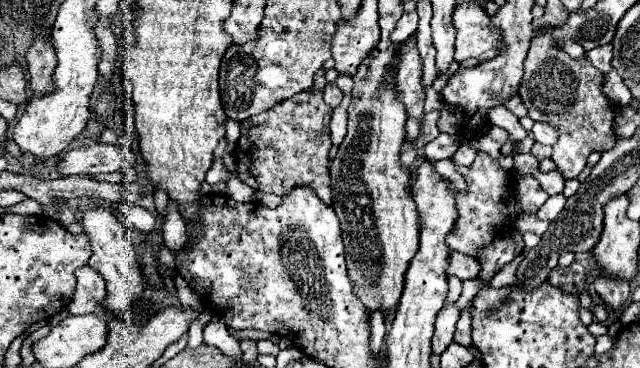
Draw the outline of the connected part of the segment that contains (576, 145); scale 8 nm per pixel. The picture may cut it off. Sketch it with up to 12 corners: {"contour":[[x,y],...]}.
{"contour":[[533,36],[519,88],[565,180],[615,146],[603,74]]}

